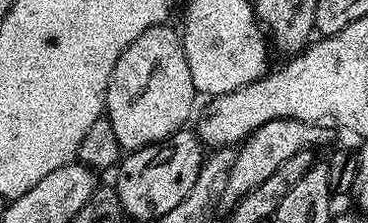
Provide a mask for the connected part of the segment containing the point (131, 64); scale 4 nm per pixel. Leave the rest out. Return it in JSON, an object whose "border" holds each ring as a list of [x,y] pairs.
{"border":[[[170,25],[144,29],[116,61],[106,90],[104,118],[112,121],[112,130],[123,152],[139,151],[159,143],[183,130],[194,111],[196,92],[192,85],[192,69],[184,57],[182,36]]]}

